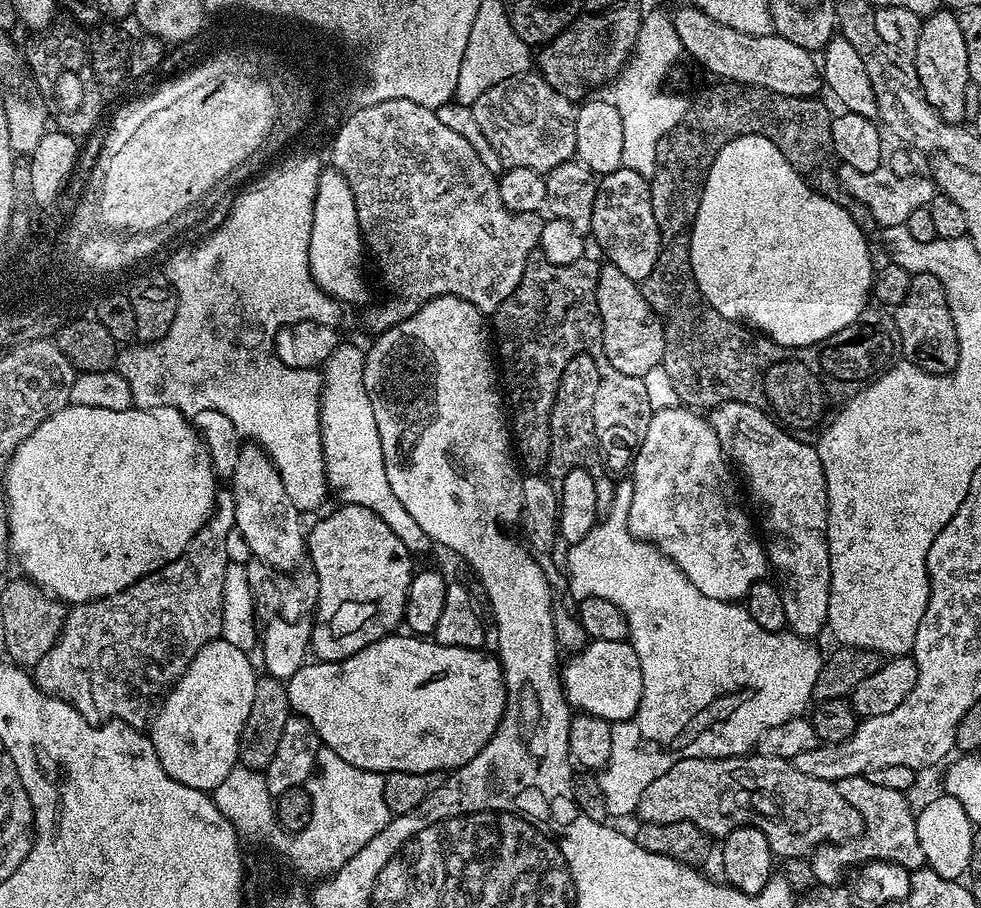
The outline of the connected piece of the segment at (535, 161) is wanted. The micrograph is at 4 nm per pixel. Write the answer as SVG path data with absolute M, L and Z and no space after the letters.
M529 70L514 78L506 78L506 82L498 82L498 86L490 86L490 90L486 90L486 94L482 94L482 98L478 98L478 102L470 107L474 122L478 122L478 130L482 130L486 142L490 142L494 150L498 150L505 165L547 174L554 170L554 166L575 157L577 105L550 86L535 71Z

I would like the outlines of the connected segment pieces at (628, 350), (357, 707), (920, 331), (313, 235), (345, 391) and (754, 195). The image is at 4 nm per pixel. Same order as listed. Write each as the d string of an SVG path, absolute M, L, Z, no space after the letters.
M609 262L600 264L600 277L597 284L597 310L601 316L602 346L605 348L605 356L610 366L614 366L614 369L621 371L622 374L641 377L650 370L661 367L664 359L664 321L652 309L650 302L646 302L640 284L626 278L621 270Z
M393 634L384 636L378 642L358 650L345 660L326 660L323 662L308 662L299 668L286 683L288 685L288 701L293 713L305 716L314 726L320 736L323 747L334 750L338 758L350 762L350 766L358 766L362 770L387 774L390 772L443 772L451 773L461 768L470 758L477 756L490 742L494 730L498 730L498 722L506 706L506 686L504 685L504 671L500 669L499 659L495 655L487 656L487 651L477 648L459 648L458 646L442 646L432 638L421 638L411 634Z
M917 271L910 282L910 290L906 290L906 298L895 305L894 312L896 339L902 356L904 352L903 359L932 376L951 374L960 361L960 339L942 282L938 282L934 274Z
M328 166L323 169L318 178L318 190L314 194L314 222L310 226L310 274L314 282L327 296L340 301L341 305L360 304L367 294L364 285L364 256L366 260L366 245L360 234L358 210L354 206L354 194L350 194L350 186L346 178L335 168Z
M337 343L337 346L322 365L322 387L320 390L320 433L324 451L324 469L328 487L333 493L340 492L340 500L346 504L357 504L382 518L394 534L398 534L402 546L413 554L428 552L434 548L434 541L428 537L426 530L414 522L413 516L406 511L406 506L398 502L394 490L390 490L390 481L386 479L386 466L382 458L382 438L378 438L378 422L374 422L374 406L370 406L370 394L366 394L364 385L365 349L355 348L352 344Z
M739 136L730 141L722 150L718 150L718 158L708 171L708 177L702 190L702 202L698 206L698 214L694 218L692 237L690 238L690 262L692 263L692 279L700 287L704 301L718 314L743 324L772 340L781 344L783 348L801 348L822 342L830 338L830 334L838 334L838 330L846 330L846 326L856 323L866 310L864 304L870 300L872 291L872 252L868 249L869 237L854 222L854 218L848 213L847 207L842 203L835 204L824 196L819 196L806 181L801 173L790 162L786 162L783 147L765 136Z

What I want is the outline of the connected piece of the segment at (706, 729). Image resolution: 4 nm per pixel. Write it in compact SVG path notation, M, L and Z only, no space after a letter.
M624 478L614 488L614 502L597 519L586 538L582 542L571 545L568 551L568 588L576 595L577 601L594 598L606 598L606 602L614 602L626 614L628 634L632 649L638 654L642 666L642 698L640 705L629 720L617 720L612 724L612 741L610 742L610 758L608 765L599 769L598 779L602 786L602 798L606 798L606 810L609 817L632 816L636 806L642 798L642 790L658 778L658 774L666 774L674 762L682 762L682 758L726 758L727 756L742 756L751 753L759 745L760 736L766 730L774 730L774 726L782 726L782 722L790 722L795 716L804 716L806 709L813 703L812 691L814 682L818 682L818 670L822 663L822 652L815 648L811 639L803 636L795 636L790 631L771 632L762 630L754 618L750 618L748 609L736 602L715 600L706 598L697 588L682 574L680 567L670 558L662 555L652 544L644 540L637 540L628 529L628 511L630 510L630 498L634 496L634 486L631 479Z

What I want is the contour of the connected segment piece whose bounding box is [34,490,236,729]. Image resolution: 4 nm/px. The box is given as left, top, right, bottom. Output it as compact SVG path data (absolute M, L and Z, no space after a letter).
M231 491L216 494L212 517L194 534L186 550L174 562L146 574L118 594L91 600L67 609L64 632L56 645L34 666L34 679L42 691L67 700L82 715L104 720L121 720L131 728L143 729L154 712L152 699L163 697L184 677L190 662L212 640L221 639L224 609L224 575L230 563L224 543L236 527Z

